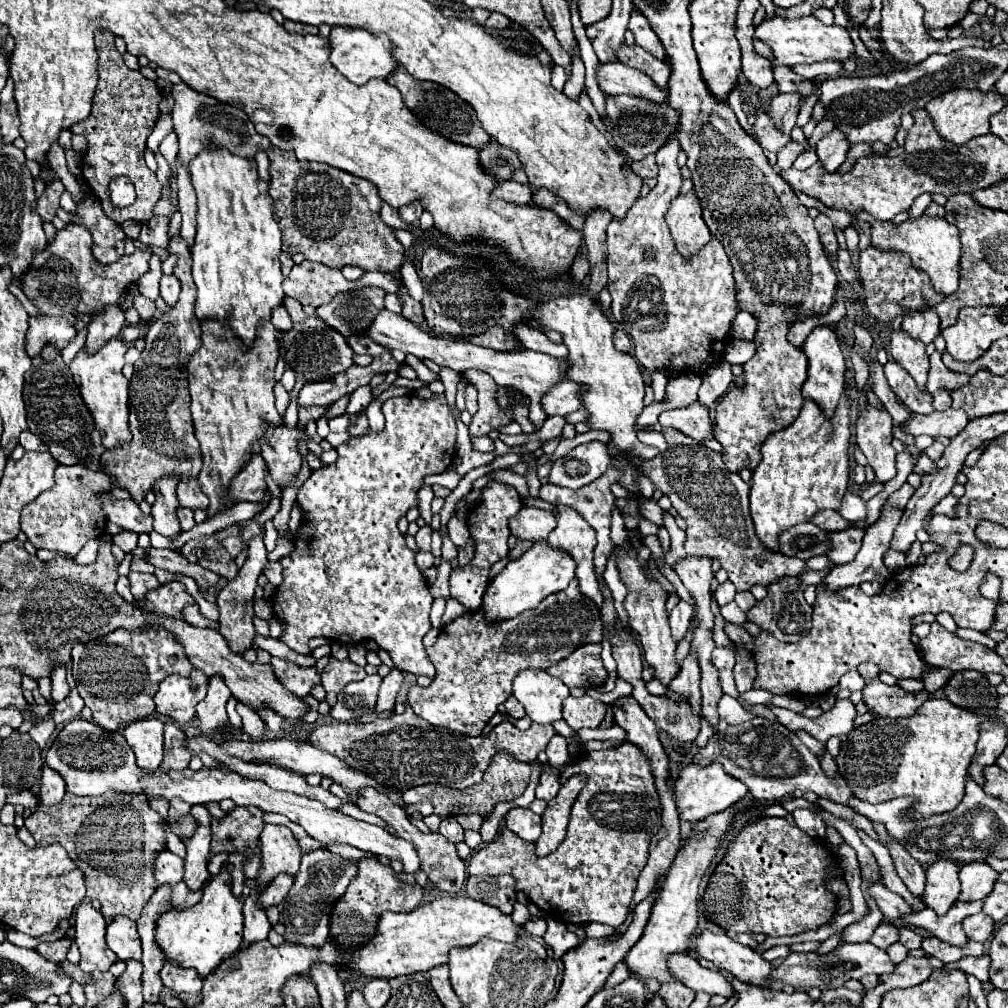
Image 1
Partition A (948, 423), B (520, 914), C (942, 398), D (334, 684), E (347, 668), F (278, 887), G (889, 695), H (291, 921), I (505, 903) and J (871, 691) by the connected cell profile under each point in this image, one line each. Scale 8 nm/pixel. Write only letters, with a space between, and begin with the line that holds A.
A
B
C
D E
F
G J
H
I

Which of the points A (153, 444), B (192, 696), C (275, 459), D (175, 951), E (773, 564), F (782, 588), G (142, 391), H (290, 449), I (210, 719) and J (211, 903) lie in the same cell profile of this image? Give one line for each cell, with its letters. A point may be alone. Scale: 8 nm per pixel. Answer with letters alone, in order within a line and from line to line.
A G
B
C H
D J
E
F
I

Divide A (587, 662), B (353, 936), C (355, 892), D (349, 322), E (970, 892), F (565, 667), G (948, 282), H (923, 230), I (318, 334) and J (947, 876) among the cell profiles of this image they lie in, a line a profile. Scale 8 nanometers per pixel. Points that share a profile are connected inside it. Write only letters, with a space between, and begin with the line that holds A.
A F
B C
D
E
G H
I
J

